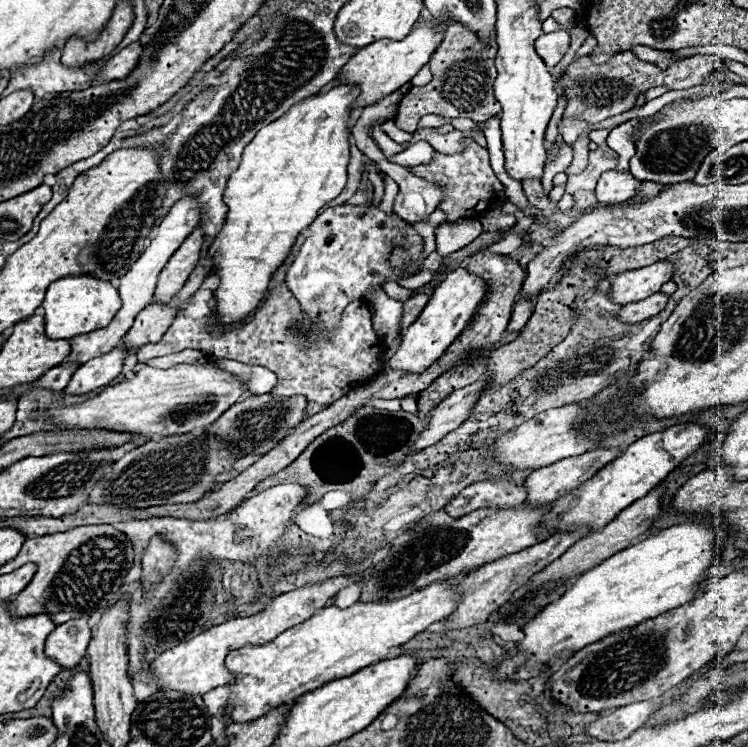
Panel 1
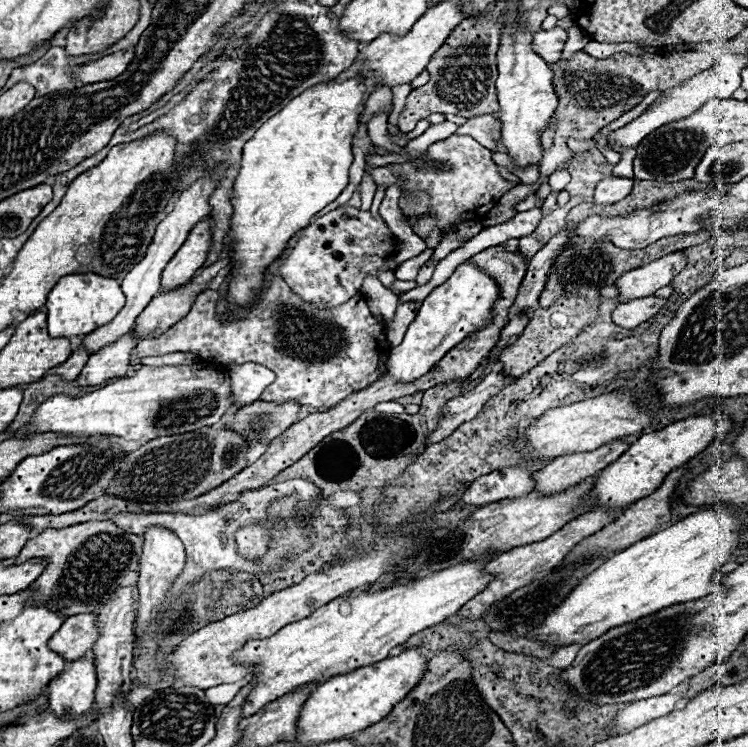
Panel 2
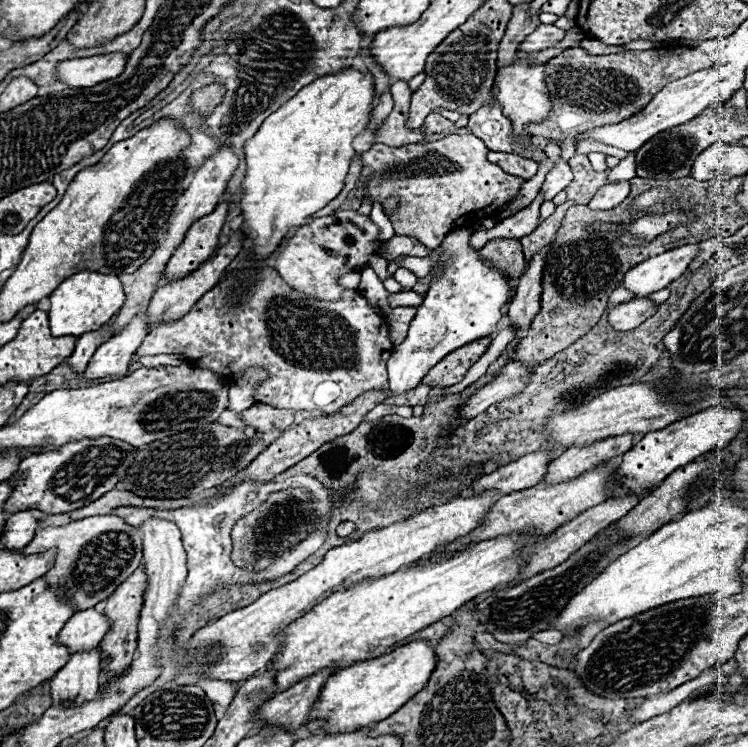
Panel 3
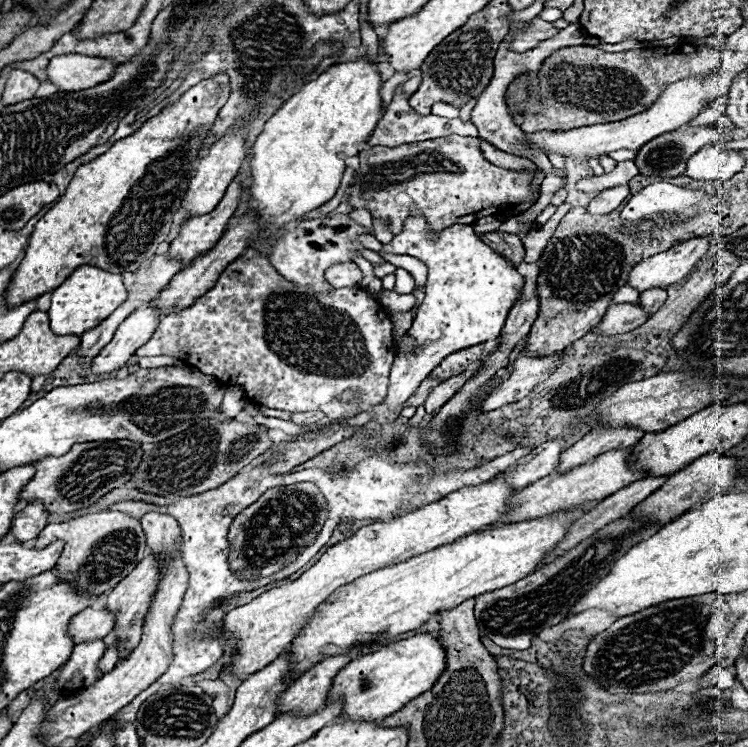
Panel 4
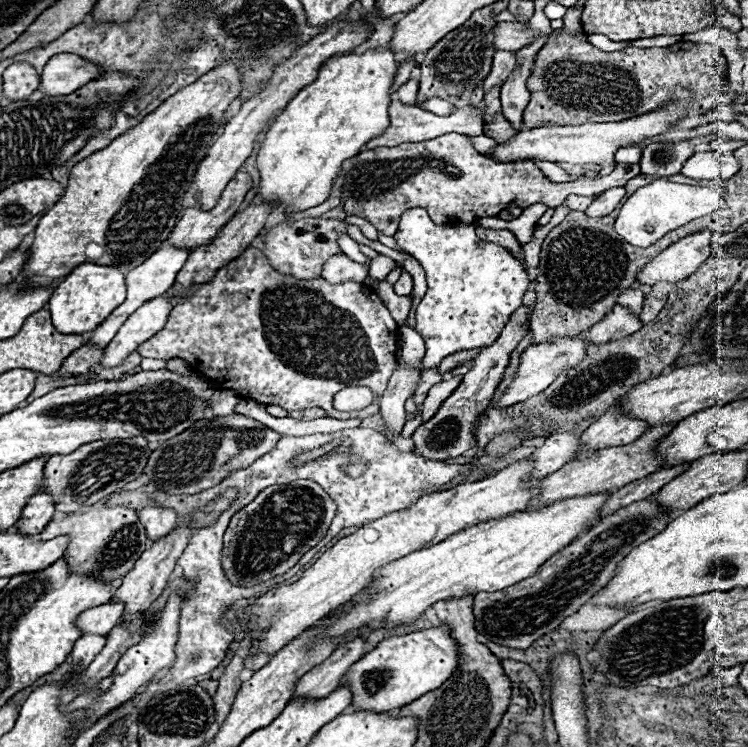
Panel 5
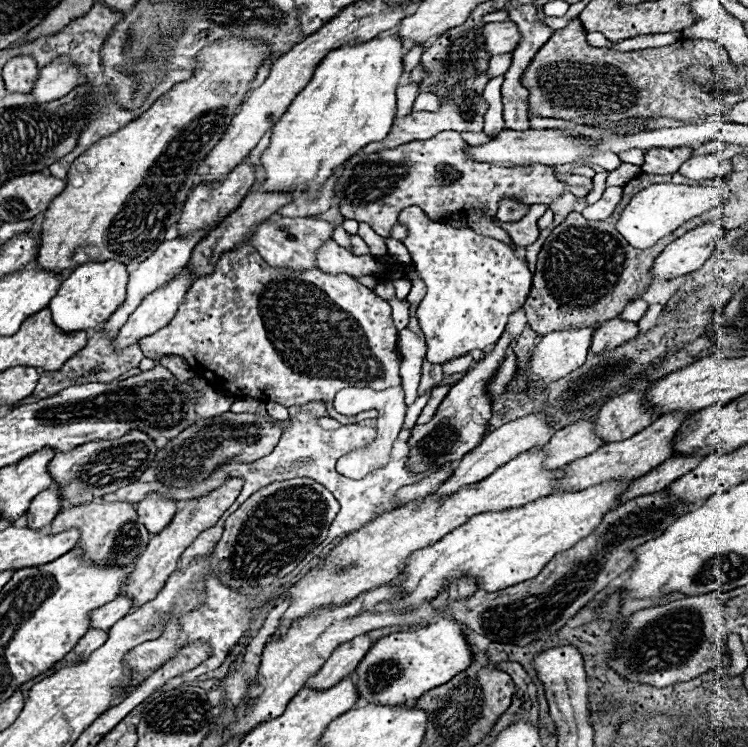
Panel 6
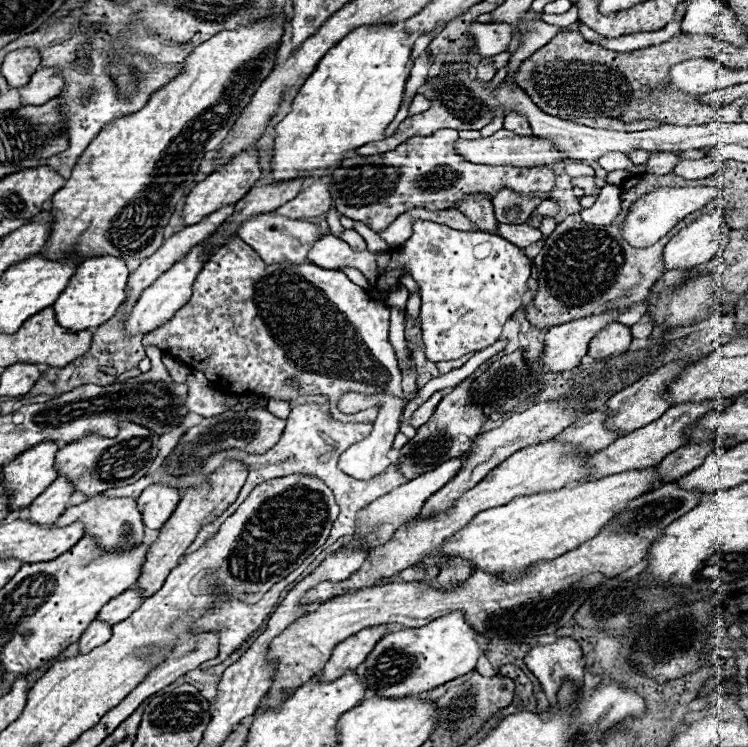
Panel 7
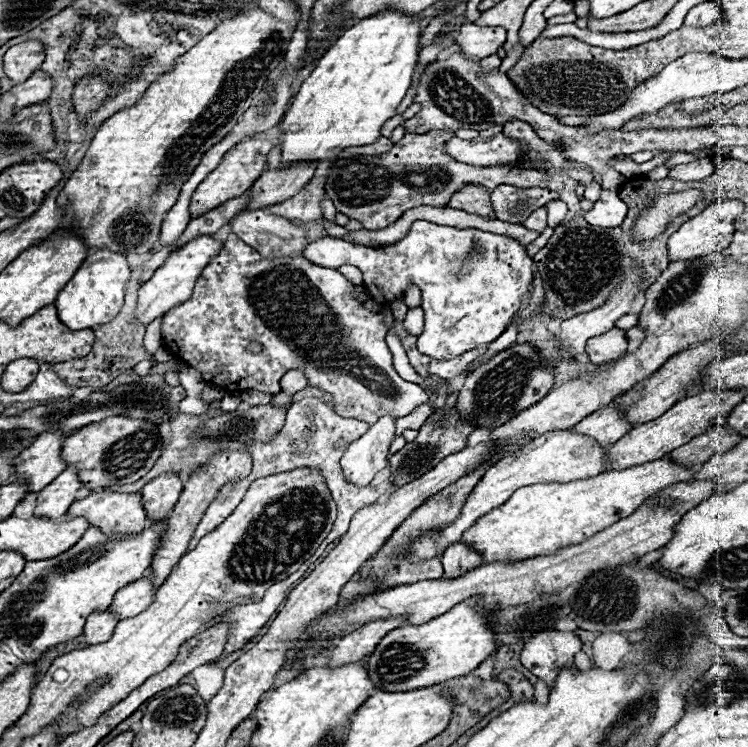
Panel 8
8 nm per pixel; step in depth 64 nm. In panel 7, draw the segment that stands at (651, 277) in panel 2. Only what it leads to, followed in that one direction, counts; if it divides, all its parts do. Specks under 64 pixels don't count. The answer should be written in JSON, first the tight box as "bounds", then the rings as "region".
{"bounds":[664,208,730,270],"region":[[[716,208],[710,214],[702,214],[698,220],[672,236],[664,248],[666,270],[694,268],[702,262],[708,262],[718,250],[724,250],[730,232],[724,216],[724,208]]]}

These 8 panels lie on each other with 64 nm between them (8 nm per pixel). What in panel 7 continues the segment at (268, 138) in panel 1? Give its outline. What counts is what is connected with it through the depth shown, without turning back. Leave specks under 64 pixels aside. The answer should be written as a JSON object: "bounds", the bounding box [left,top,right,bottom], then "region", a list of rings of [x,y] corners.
{"bounds":[272,22,412,182],"region":[[[392,22],[358,26],[324,54],[324,58],[318,62],[318,66],[294,98],[290,114],[286,114],[280,124],[276,124],[272,180],[278,182],[296,176],[324,176],[326,168],[340,166],[340,162],[344,160],[344,152],[384,138],[384,130],[394,120],[404,96],[408,76],[408,70],[404,68],[412,54],[412,46],[404,44],[408,36],[408,30],[398,28]]]}

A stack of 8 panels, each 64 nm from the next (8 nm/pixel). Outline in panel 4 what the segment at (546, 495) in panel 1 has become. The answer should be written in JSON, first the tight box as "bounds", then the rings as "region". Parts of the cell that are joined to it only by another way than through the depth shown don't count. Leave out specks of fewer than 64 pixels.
{"bounds":[556,426,644,474],"region":[[[596,426],[592,428],[582,440],[578,440],[574,446],[570,446],[556,468],[556,472],[564,474],[570,468],[576,468],[608,450],[614,448],[628,448],[630,444],[634,446],[644,432],[634,426],[622,426],[622,428],[612,428],[612,426]]]}

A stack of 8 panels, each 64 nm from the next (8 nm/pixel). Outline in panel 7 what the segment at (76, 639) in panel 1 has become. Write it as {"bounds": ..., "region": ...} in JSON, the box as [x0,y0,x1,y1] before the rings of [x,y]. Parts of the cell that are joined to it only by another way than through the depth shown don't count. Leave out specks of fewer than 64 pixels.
{"bounds":[98,586,146,624],"region":[[[134,586],[134,588],[126,590],[126,592],[122,592],[120,596],[116,596],[112,602],[108,602],[100,610],[98,618],[104,620],[104,622],[108,622],[108,624],[116,624],[116,622],[126,620],[128,616],[132,616],[132,612],[136,612],[136,608],[140,608],[140,604],[144,600],[146,598],[142,596],[142,590],[138,586]]]}

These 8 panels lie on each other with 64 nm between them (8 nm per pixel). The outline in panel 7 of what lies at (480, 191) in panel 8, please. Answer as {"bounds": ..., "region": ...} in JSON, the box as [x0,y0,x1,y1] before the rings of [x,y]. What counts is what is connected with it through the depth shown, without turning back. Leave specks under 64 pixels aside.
{"bounds":[454,194,497,234],"region":[[[484,194],[464,196],[462,200],[458,200],[454,204],[454,208],[464,212],[478,226],[478,230],[497,234],[494,208],[492,208],[492,202],[488,196],[484,196]]]}

